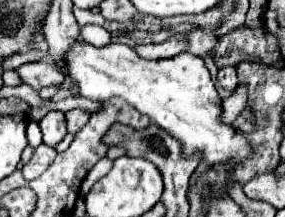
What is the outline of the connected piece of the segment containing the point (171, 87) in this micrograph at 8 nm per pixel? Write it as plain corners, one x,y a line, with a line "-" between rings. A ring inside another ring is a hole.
77,43
69,51
67,69
77,81
83,97
93,101
105,101
109,97
125,99
139,113
147,115
155,125
183,143
183,155
203,151
203,167
225,161
241,163
251,153
251,145
245,135
219,121
221,99
203,59
193,53
147,61
141,59
129,45
111,43
107,47
93,47
89,43

